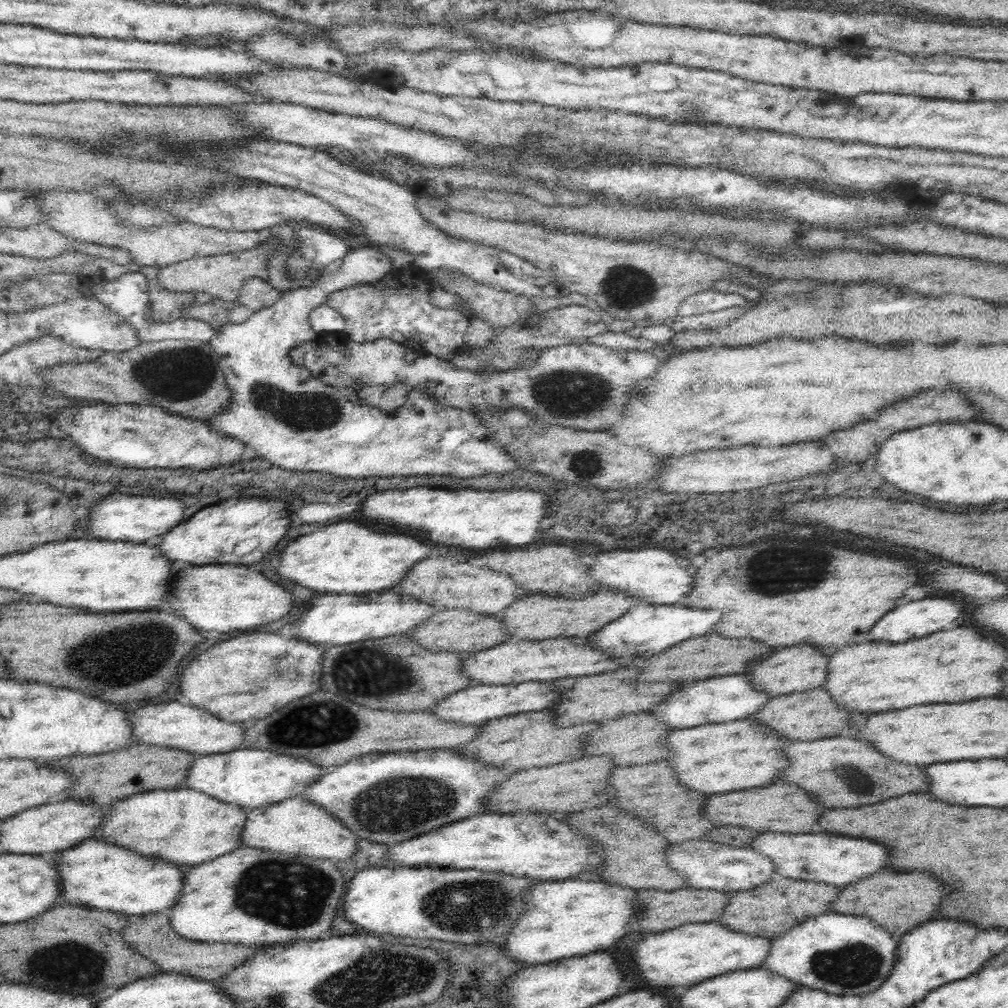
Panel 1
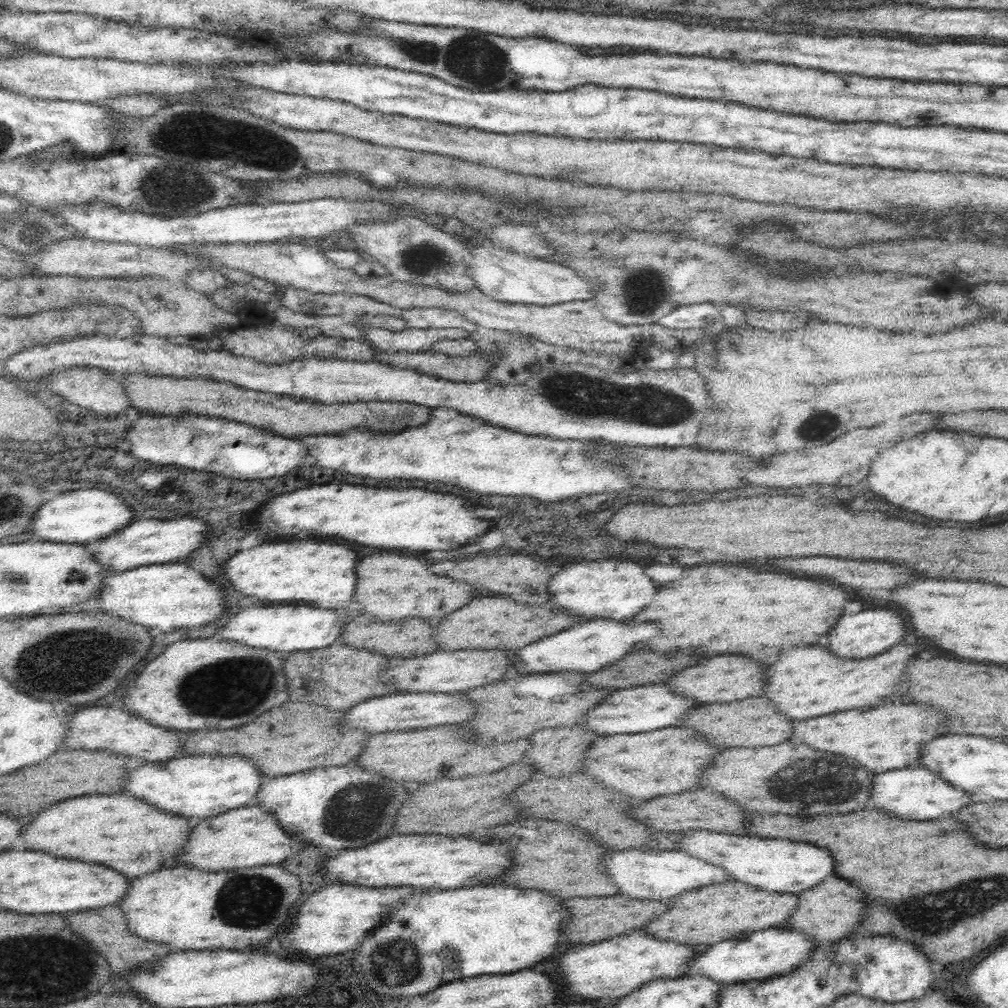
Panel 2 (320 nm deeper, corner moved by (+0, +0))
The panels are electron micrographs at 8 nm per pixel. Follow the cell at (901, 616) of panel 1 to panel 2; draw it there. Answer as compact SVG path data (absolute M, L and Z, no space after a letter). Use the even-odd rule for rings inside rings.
M862 610L858 614L842 616L834 628L828 632L828 648L832 654L848 660L848 658L870 658L886 652L890 646L898 644L906 634L906 620L900 612L894 610Z

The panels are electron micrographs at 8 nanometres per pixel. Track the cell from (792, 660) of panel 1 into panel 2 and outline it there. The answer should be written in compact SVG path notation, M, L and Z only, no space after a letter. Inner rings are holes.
M716 656L716 658L702 660L698 666L690 666L686 670L678 672L666 684L678 696L692 698L692 700L702 702L702 704L714 704L714 702L730 702L730 700L760 696L764 686L766 686L766 676L764 676L764 664L758 664L750 658Z

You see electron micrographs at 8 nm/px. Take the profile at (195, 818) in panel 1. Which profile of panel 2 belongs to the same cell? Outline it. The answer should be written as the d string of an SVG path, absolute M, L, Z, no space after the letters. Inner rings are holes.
M114 792L112 795L87 794L54 802L40 812L32 822L22 826L22 834L18 834L14 847L23 850L49 854L55 859L78 860L104 864L108 868L126 874L128 878L138 878L156 872L158 869L171 868L174 856L182 850L186 842L186 834L194 825L194 821L186 817L168 816L160 810L152 808L146 801Z

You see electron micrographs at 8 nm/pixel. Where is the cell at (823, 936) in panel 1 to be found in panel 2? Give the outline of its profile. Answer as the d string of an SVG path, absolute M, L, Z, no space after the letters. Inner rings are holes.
M780 926L774 927L774 928L768 928L762 931L754 931L751 932L749 935L746 936L746 940L742 938L742 940L724 940L724 942L718 942L718 944L714 944L714 946L710 946L710 948L706 948L704 952L700 952L692 962L690 962L690 970L686 968L687 970L687 975L686 976L692 976L692 974L688 974L688 972L694 972L694 974L700 974L702 976L708 976L708 978L712 978L712 980L716 980L716 982L724 982L724 984L730 984L730 982L742 982L742 980L760 980L762 981L763 979L766 978L771 978L774 976L774 974L786 974L786 972L790 972L790 970L794 970L796 966L800 966L808 956L810 956L810 952L814 950L816 945L812 944L812 941L810 941L810 937L806 937L804 933L799 933L798 931L788 931L780 929Z

